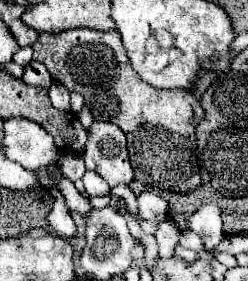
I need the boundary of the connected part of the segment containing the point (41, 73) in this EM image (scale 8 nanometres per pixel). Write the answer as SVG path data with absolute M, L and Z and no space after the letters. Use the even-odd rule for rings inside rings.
M31 60L31 64L27 64L27 66L25 66L23 82L31 84L31 86L49 88L49 86L51 86L51 76L49 76L47 68L45 68L41 62L35 62L35 60Z

